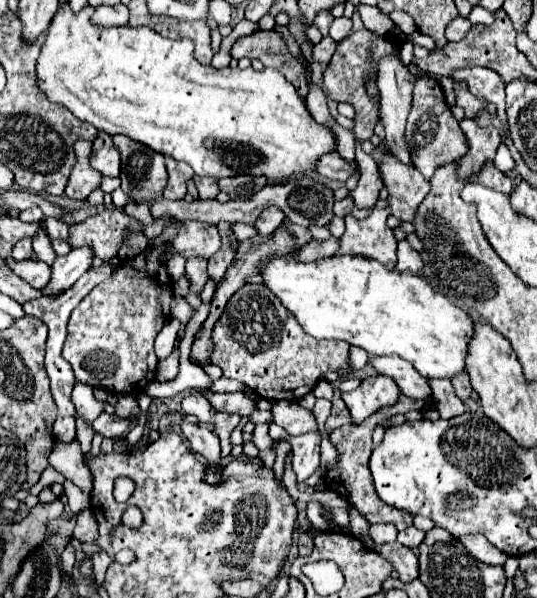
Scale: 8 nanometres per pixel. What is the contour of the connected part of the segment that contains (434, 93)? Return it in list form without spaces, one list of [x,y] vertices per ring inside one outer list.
[[[424,77],[416,81],[414,87],[414,99],[412,99],[412,111],[408,115],[408,127],[406,127],[406,141],[412,147],[412,161],[414,167],[420,169],[420,173],[426,179],[432,179],[434,171],[438,169],[438,155],[452,155],[452,163],[468,153],[468,141],[454,119],[450,107],[444,101],[444,91],[436,79]]]

